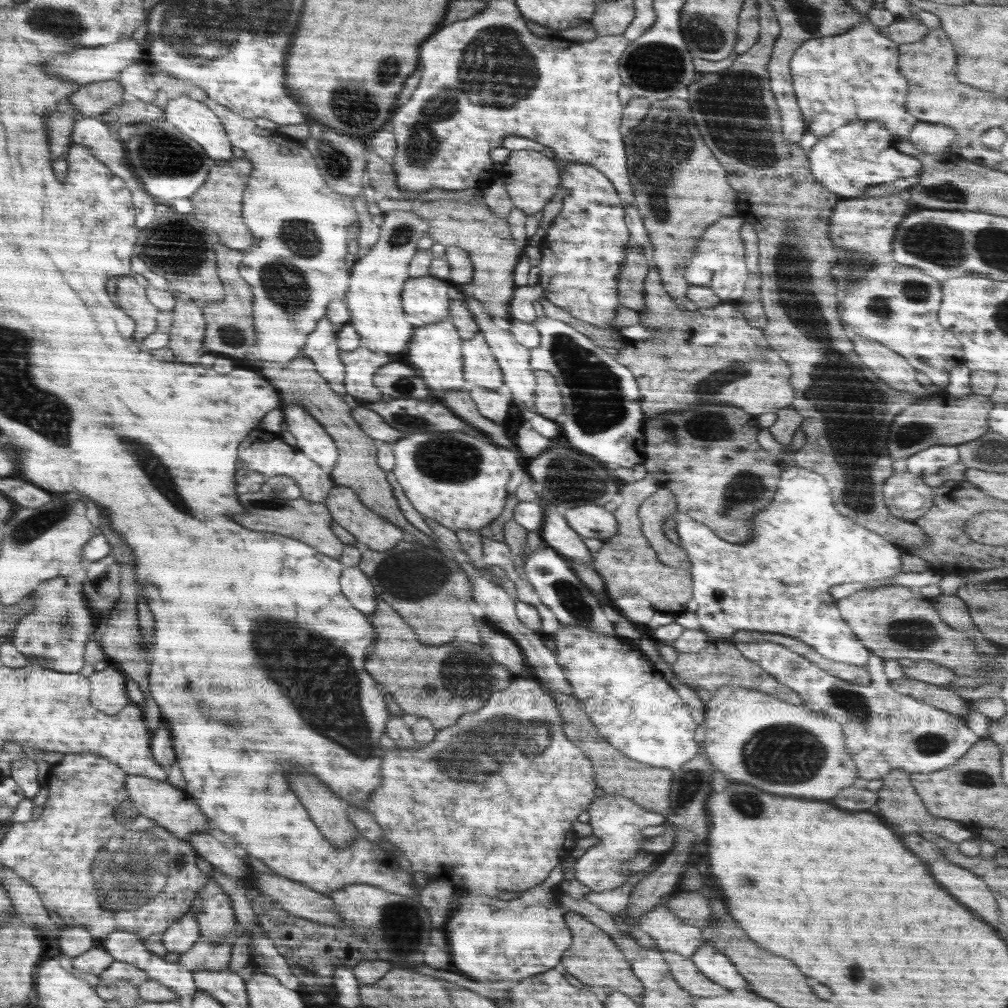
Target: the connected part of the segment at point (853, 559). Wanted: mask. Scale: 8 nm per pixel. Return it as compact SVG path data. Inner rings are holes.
M800 467L782 471L780 481L777 484L777 491L774 493L771 503L766 508L758 511L757 516L750 516L749 525L750 528L753 528L753 535L743 543L731 543L716 536L705 524L696 522L690 518L680 518L675 523L675 529L679 536L679 544L688 553L691 562L690 571L693 582L693 595L691 599L696 602L697 609L694 612L698 616L702 630L710 638L714 638L714 640L716 638L730 638L736 630L758 630L758 632L788 634L788 636L794 636L794 638L802 640L802 642L806 642L808 646L812 646L814 650L818 650L828 660L836 660L836 662L854 664L856 666L867 666L869 660L868 650L854 636L854 631L846 624L846 620L842 620L842 616L838 612L837 600L828 594L828 590L830 590L830 586L842 584L842 582L874 582L874 580L895 577L901 573L901 556L903 555L903 550L897 548L879 534L874 534L871 530L851 521L847 516L842 516L833 505L833 496L831 495L830 488L826 486L824 478L816 472L812 472L812 470L806 470L806 468Z

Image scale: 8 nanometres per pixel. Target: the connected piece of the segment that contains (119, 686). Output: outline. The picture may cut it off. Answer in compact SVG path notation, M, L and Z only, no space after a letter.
M109 664L104 670L94 671L89 680L92 682L92 705L108 716L114 716L130 703L126 688L126 675Z

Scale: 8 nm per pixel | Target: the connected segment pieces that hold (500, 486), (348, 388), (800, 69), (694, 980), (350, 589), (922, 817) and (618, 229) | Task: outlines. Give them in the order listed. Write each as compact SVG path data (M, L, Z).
M418 432L394 441L394 476L402 486L412 506L423 516L453 530L479 530L489 525L502 511L509 493L506 485L511 477L498 450L463 432Z
M358 348L354 352L342 352L340 360L344 362L344 373L346 373L344 388L348 395L355 400L369 403L382 401L382 394L374 386L372 376L380 366L392 362L388 356L374 354L366 348Z
M863 19L863 22L859 22L846 33L806 40L792 55L790 72L797 105L803 114L807 131L812 132L818 140L845 124L867 120L882 123L890 131L890 136L894 136L896 142L908 140L908 134L918 120L905 107L909 84L906 77L900 74L898 65L898 45L880 33L867 19Z
M662 951L662 958L670 967L675 981L695 997L724 996L731 992L728 987L704 976L699 968L692 963L691 958L671 951Z
M357 565L343 569L340 586L342 586L342 594L360 612L368 614L377 607L378 599L369 576L366 576L366 573L362 572L362 569L358 568Z
M893 768L888 774L885 774L883 787L877 793L879 798L878 812L886 818L887 822L898 828L898 832L901 834L930 832L956 844L973 839L973 834L959 821L938 818L927 812L927 807L921 801L920 795L911 785L909 772L904 769Z
M573 162L565 164L560 174L563 205L538 246L542 250L539 264L542 296L584 323L614 332L618 328L610 326L610 322L620 306L616 278L631 237L624 220L623 202L613 182L593 166Z

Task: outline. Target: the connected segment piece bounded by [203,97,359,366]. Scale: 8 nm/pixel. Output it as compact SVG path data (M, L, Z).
M210 97L203 102L220 119L231 145L243 149L246 158L253 164L241 210L243 221L254 237L254 246L250 246L252 254L243 254L239 266L240 276L251 286L253 292L252 314L256 329L256 344L246 354L246 360L250 366L258 366L260 362L288 364L300 354L308 334L326 314L326 304L334 298L342 298L348 290L350 272L346 266L346 230L356 220L359 210L353 207L353 200L349 196L334 192L326 184L316 168L314 158L310 156L311 152L302 146L304 142L286 140L286 136L280 136L278 132L274 134L269 129L257 127L253 119L232 112Z

